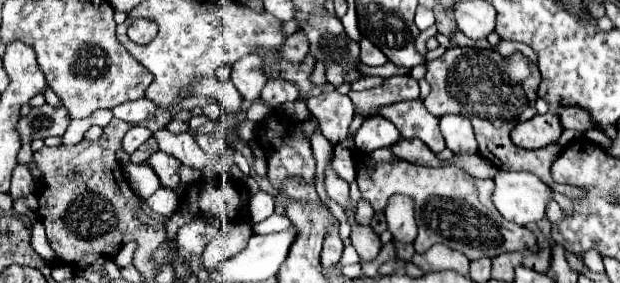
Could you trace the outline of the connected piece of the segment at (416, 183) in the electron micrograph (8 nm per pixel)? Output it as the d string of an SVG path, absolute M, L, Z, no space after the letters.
M363 155L355 159L355 167L361 195L369 199L375 211L385 211L387 199L395 193L415 199L419 235L413 245L417 253L425 253L433 243L443 243L451 249L467 253L471 261L479 257L493 259L501 253L519 249L529 249L533 253L539 251L537 239L527 227L509 223L495 209L491 201L491 193L495 189L493 179L475 179L457 167L421 167L403 159L395 159L391 163L377 163Z

